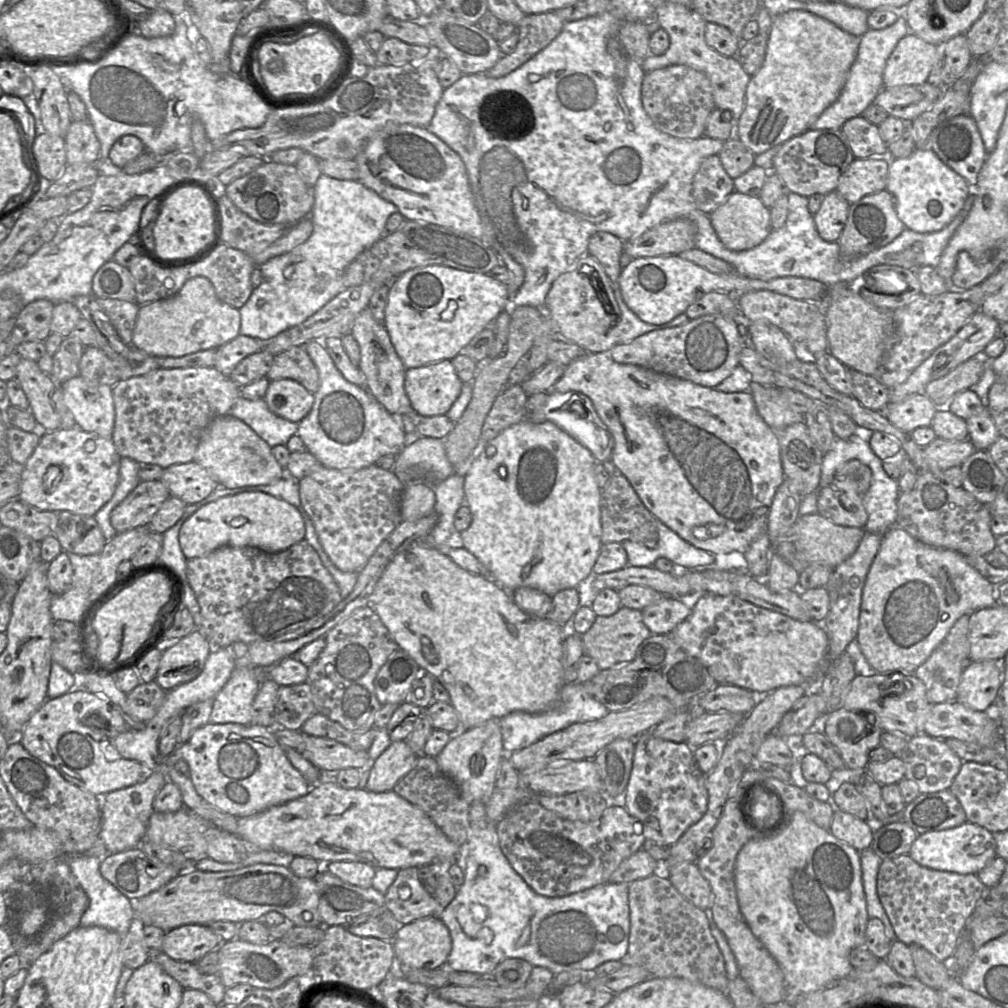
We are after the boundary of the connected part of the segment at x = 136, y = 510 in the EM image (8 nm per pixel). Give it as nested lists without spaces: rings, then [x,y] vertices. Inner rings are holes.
[[[161,480],[140,482],[114,509],[111,524],[117,533],[148,526],[170,497],[169,490]]]

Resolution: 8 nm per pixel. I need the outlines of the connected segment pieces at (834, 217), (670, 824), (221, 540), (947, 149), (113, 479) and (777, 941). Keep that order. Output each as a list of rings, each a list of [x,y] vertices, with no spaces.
[[[837,191],[824,196],[821,207],[813,215],[820,237],[827,242],[837,242],[847,222],[850,203]]]
[[[650,733],[641,734],[634,742],[632,770],[622,797],[622,805],[642,823],[647,841],[671,846],[707,810],[706,774],[697,766],[694,748],[686,742],[667,741]]]
[[[264,492],[225,496],[196,511],[182,526],[179,544],[189,559],[208,555],[221,547],[255,547],[267,553],[282,552],[305,537],[305,523],[299,510]]]
[[[960,114],[943,121],[930,134],[927,147],[949,168],[962,176],[971,188],[976,186],[987,152],[977,124],[970,114]]]
[[[77,425],[66,430],[46,431],[23,466],[19,499],[40,511],[69,511],[80,516],[94,517],[116,491],[121,459],[112,439],[84,431]]]
[[[795,811],[789,825],[780,834],[768,839],[750,840],[742,847],[737,855],[734,866],[734,880],[738,905],[742,916],[754,936],[765,946],[779,964],[788,995],[789,993],[814,992],[852,974],[854,968],[850,963],[849,954],[854,948],[865,946],[866,926],[869,920],[863,889],[859,851],[837,839],[829,831],[816,825],[803,812]]]

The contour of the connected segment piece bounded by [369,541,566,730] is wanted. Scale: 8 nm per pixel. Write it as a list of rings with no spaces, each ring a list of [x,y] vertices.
[[[423,541],[410,543],[393,556],[377,582],[370,596],[369,604],[378,614],[398,647],[415,660],[424,672],[437,679],[448,691],[451,699],[450,703],[459,717],[460,730],[474,728],[490,719],[500,719],[515,711],[530,714],[543,712],[557,701],[559,691],[565,684],[562,652],[566,631],[548,618],[536,618],[523,612],[514,603],[511,594],[490,577],[475,575],[462,569],[443,552],[425,544]]]

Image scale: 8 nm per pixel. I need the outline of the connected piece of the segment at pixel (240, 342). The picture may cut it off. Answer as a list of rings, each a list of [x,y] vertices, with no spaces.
[[[239,334],[233,340],[217,348],[213,367],[225,376],[229,376],[244,358],[262,350],[264,342],[258,338]]]

